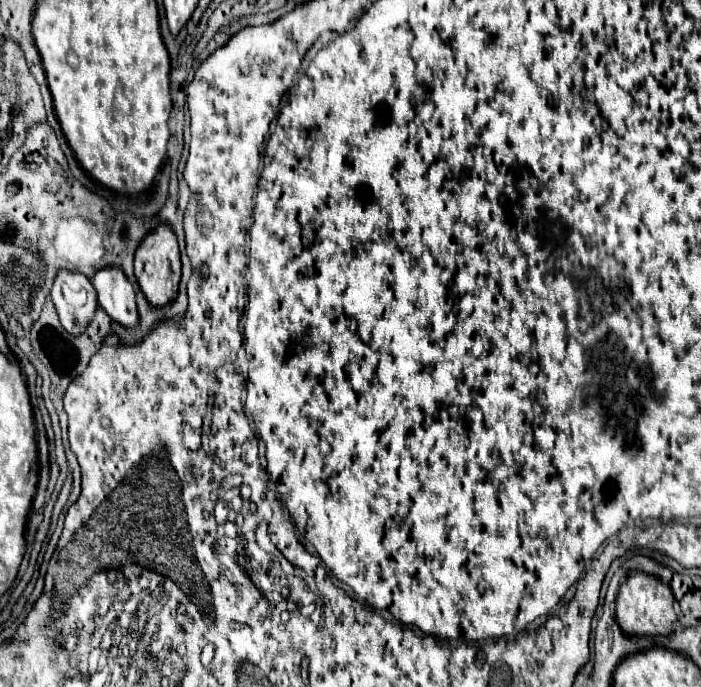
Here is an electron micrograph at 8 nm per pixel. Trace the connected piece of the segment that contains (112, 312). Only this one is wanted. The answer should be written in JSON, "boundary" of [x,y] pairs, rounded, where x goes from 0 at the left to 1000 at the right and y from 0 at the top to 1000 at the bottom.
{"boundary":[[[146,390],[134,399],[131,413],[140,425],[140,440],[148,454],[177,477],[197,475],[197,448],[188,413],[171,390]]]}

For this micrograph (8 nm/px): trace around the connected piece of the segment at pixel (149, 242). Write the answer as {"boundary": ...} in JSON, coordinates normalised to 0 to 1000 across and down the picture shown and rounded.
{"boundary":[[[228,326],[200,352],[191,373],[191,402],[200,413],[203,428],[208,428],[214,445],[237,445],[248,440],[248,434],[254,431],[254,410],[257,410],[257,364],[254,349],[243,329]]]}

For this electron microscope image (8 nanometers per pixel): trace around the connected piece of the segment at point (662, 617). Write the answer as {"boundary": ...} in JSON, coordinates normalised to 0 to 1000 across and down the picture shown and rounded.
{"boundary":[[[902,833],[884,850],[879,868],[879,905],[896,926],[956,926],[964,908],[961,865],[953,850],[916,833]]]}

